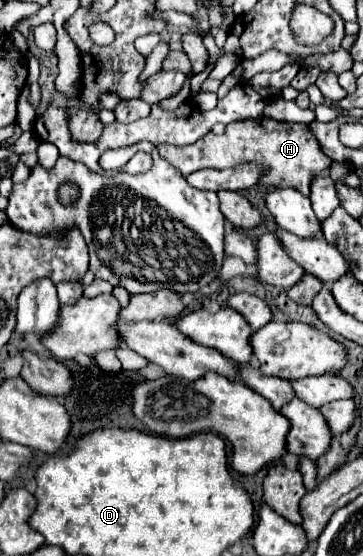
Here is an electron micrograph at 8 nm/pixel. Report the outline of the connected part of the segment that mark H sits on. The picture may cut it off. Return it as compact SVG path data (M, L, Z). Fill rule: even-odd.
M269 117L235 121L225 127L223 135L209 133L191 145L159 145L157 149L161 157L177 167L185 177L199 169L225 169L235 167L237 163L257 163L265 167L265 175L261 175L259 185L275 189L291 187L303 195L309 195L313 179L331 165L331 159L321 151L309 123L277 123Z

